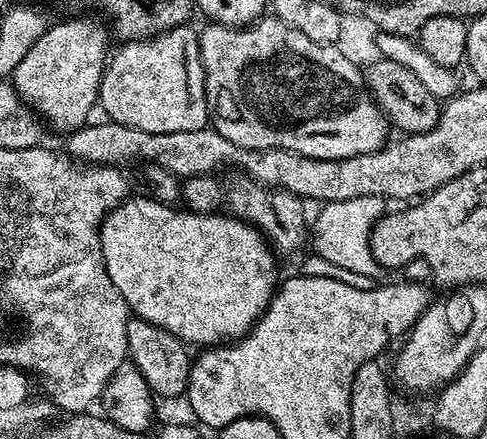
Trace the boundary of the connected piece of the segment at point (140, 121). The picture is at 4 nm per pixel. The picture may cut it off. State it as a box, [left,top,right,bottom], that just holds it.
[98,26,210,134]

